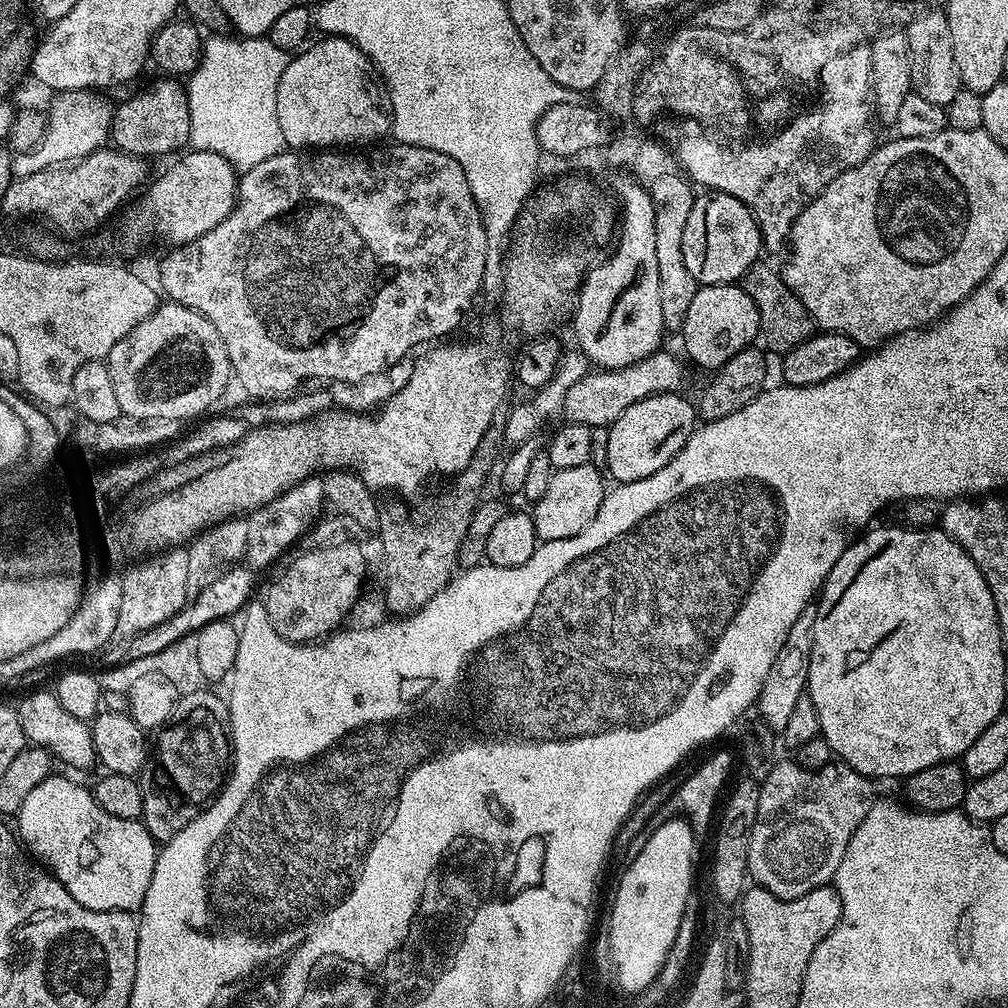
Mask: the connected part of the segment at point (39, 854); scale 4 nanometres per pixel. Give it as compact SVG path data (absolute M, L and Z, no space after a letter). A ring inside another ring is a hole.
M59 774L47 776L45 780L38 782L38 786L34 786L34 790L30 790L30 794L26 794L26 802L22 802L18 813L19 820L18 836L23 847L41 865L51 869L61 886L70 894L70 898L74 898L74 902L82 902L86 910L103 912L135 913L142 906L146 890L150 890L158 844L140 820L114 818L114 814L106 814L106 810L98 806L95 795L89 789L87 792L82 785ZM56 808L65 808L68 811L68 824L72 827L68 833L56 829L56 819L60 816Z

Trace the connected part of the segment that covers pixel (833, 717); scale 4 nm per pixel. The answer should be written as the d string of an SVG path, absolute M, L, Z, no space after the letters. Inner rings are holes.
M899 526L900 528L876 528L873 532L865 534L861 540L856 540L848 549L841 551L836 557L836 564L830 570L830 574L824 579L824 587L818 593L818 603L815 605L816 621L812 627L812 651L808 662L808 687L807 695L811 696L814 706L816 707L816 717L820 723L820 736L823 737L833 753L848 767L852 768L858 774L869 778L877 778L876 776L900 776L899 778L907 778L918 770L926 770L935 764L946 764L955 761L957 758L963 757L964 752L978 738L978 734L982 734L982 730L986 730L986 726L990 726L990 722L994 722L1005 711L1004 708L1004 652L1006 646L1000 637L1000 622L996 618L996 603L992 597L992 591L988 589L986 578L980 572L980 567L973 562L971 556L965 552L964 548L957 540L952 540L942 530L917 530L907 526ZM909 620L912 624L932 624L933 632L904 632L904 623Z

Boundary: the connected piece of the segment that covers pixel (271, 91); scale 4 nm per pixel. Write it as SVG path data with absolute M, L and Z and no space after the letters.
M230 34L209 35L202 44L200 62L186 82L190 106L191 138L195 151L226 158L237 171L245 172L285 149L282 128L277 118L277 84L285 73L290 56L267 37L240 37Z

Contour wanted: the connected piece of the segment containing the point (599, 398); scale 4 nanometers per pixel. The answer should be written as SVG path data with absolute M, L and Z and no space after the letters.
M657 350L646 359L625 368L596 370L582 377L566 390L562 405L563 419L570 424L585 424L594 430L604 430L634 402L642 402L647 396L659 396L661 392L676 392L684 380L684 368L665 350Z

